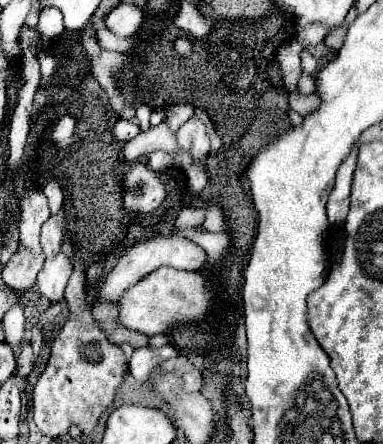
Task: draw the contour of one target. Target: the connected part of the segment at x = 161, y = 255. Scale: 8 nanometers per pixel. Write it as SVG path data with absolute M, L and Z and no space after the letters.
M176 234L164 236L164 238L152 238L144 244L132 246L118 260L114 270L96 286L96 300L98 302L118 302L120 296L124 294L124 290L130 288L130 284L136 284L138 280L142 280L146 274L158 270L160 266L172 266L172 268L182 268L182 270L200 270L204 264L206 264L206 252L198 244L194 244L186 238L180 238Z

